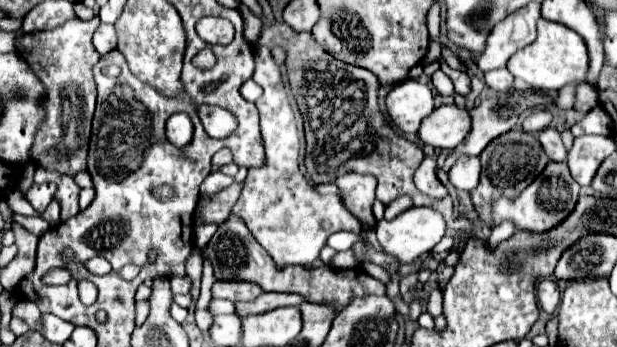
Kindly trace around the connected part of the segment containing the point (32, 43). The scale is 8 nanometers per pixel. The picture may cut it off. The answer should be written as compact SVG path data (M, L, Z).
M94 16L88 22L68 20L54 30L16 36L18 54L44 86L44 122L40 122L36 142L32 144L32 162L38 168L74 176L88 166L88 142L96 106L96 84L92 78L92 68L100 60L100 54L92 46L92 34L98 24L100 18Z

